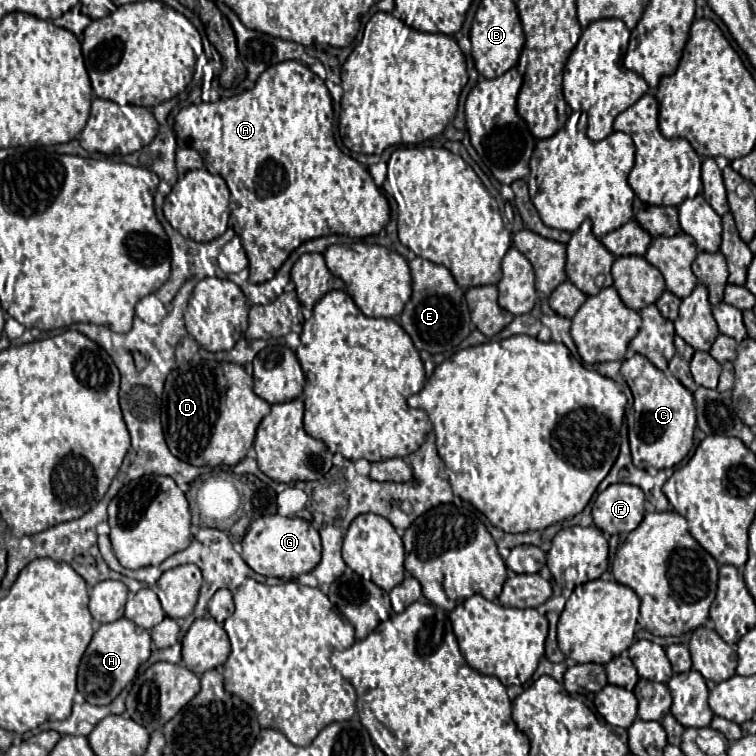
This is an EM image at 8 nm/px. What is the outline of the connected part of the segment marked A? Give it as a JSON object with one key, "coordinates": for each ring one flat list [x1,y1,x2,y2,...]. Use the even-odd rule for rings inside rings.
{"coordinates":[[288,60,274,64,260,74,252,90,221,98,218,102,202,102,182,108,174,121,176,136,200,152,204,167,210,173,220,174,226,180,231,194,228,226,242,240,250,260,250,282,254,284,274,278,290,252,306,240,328,234,364,238,378,234,390,220,388,200,380,194,368,170,354,158,342,154,336,146,332,134,334,111,330,92,324,80,302,62]]}

